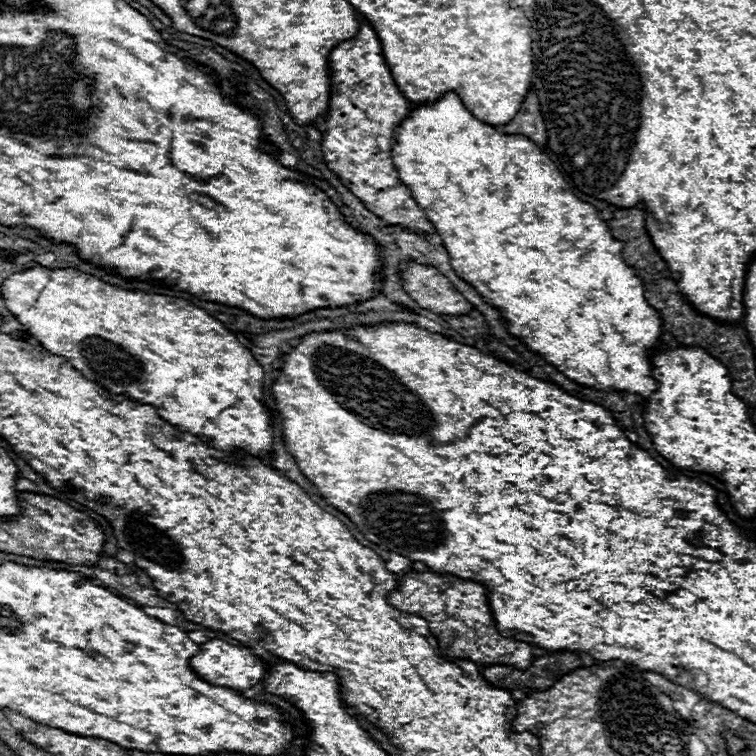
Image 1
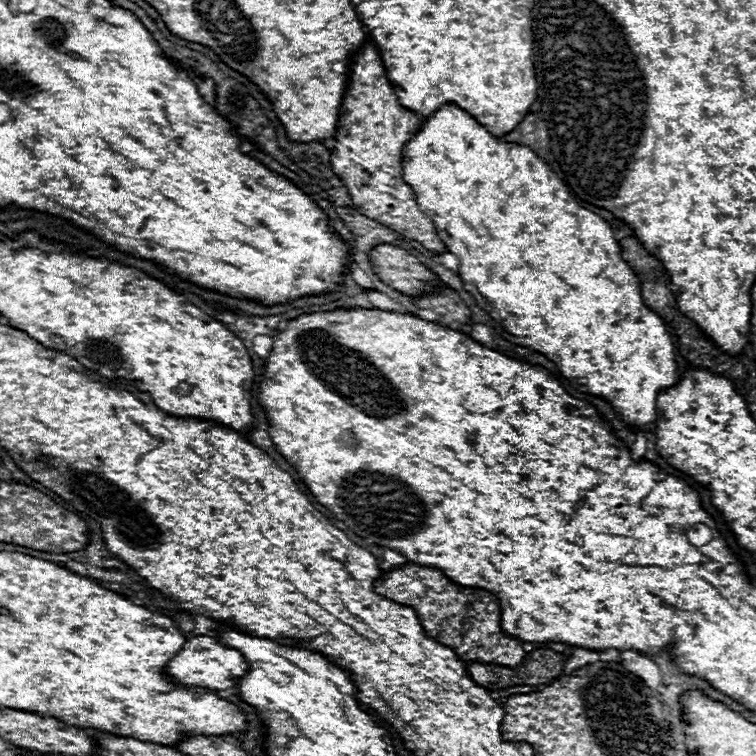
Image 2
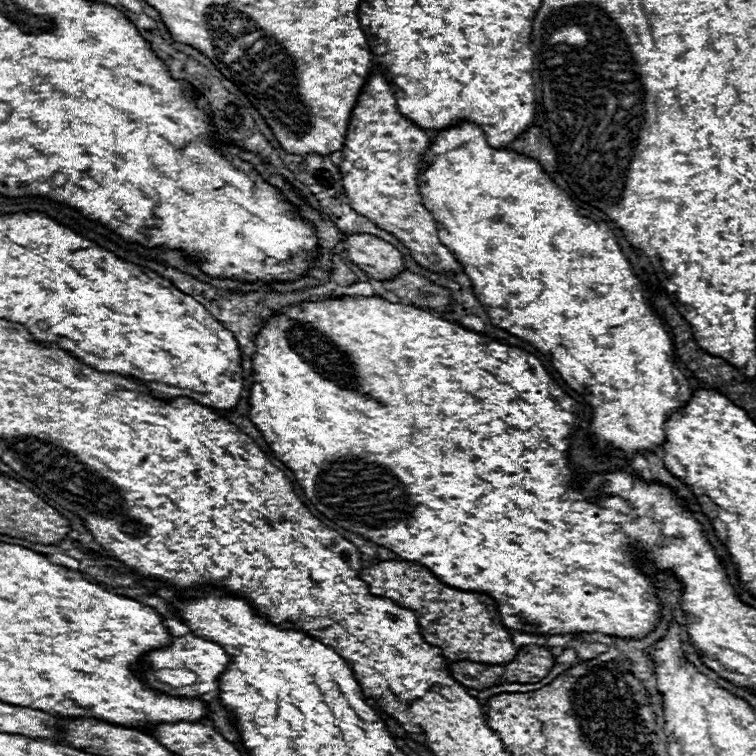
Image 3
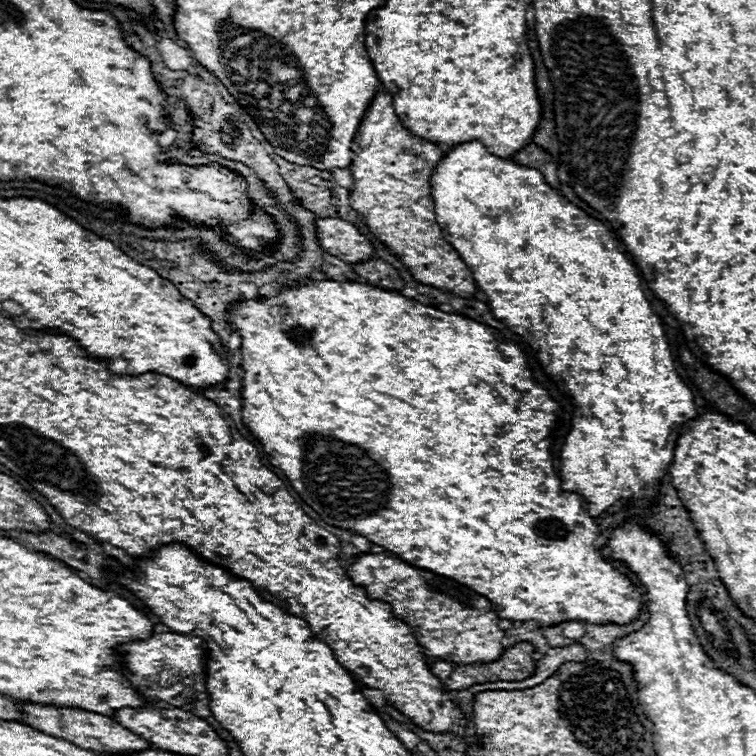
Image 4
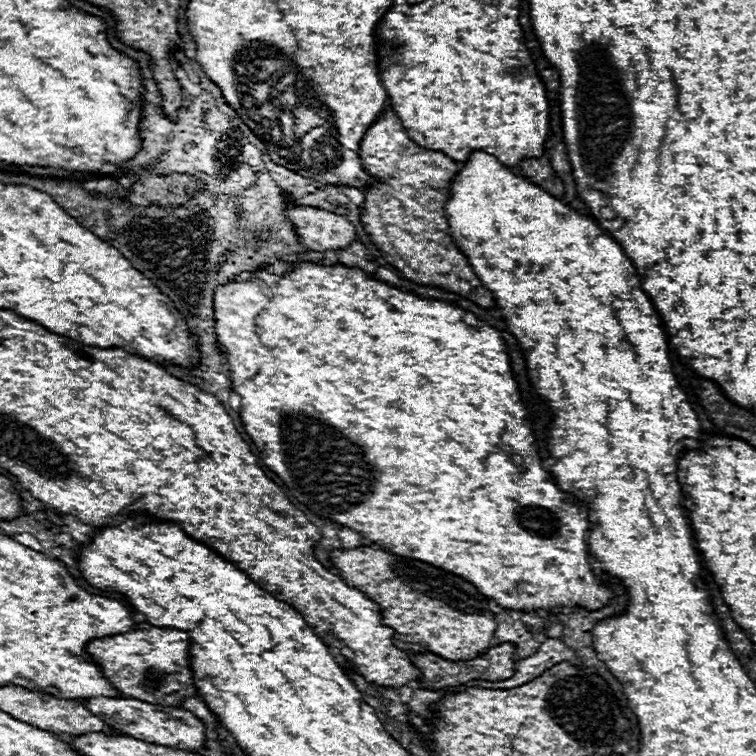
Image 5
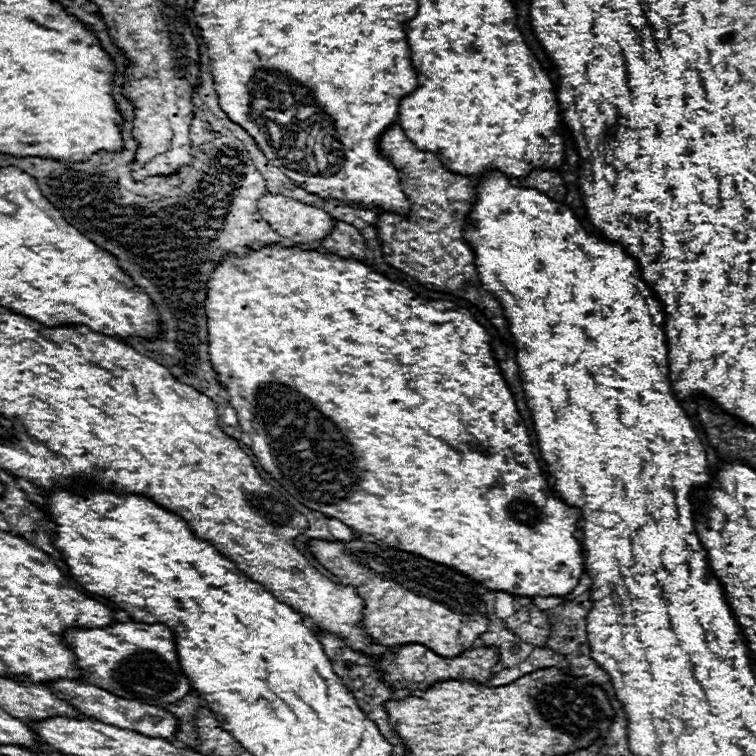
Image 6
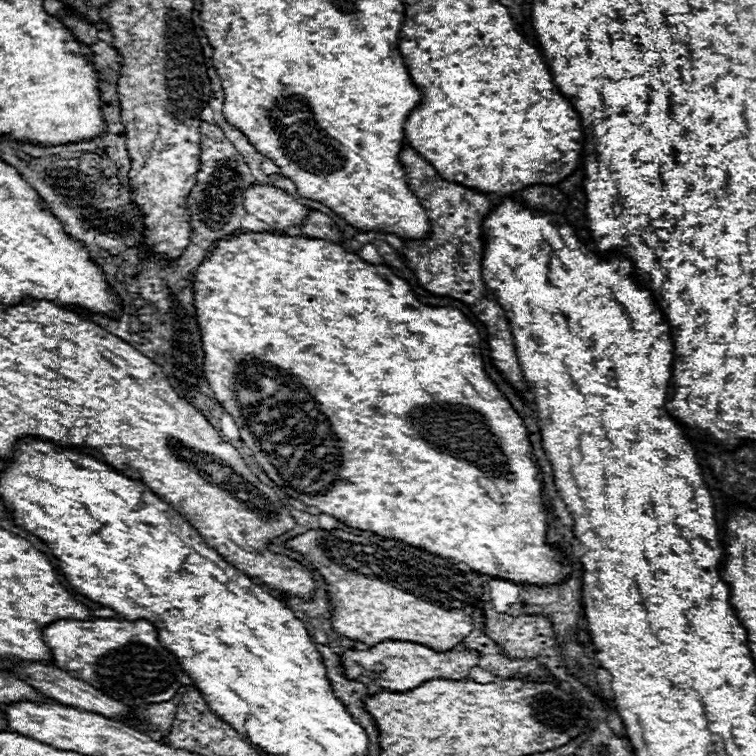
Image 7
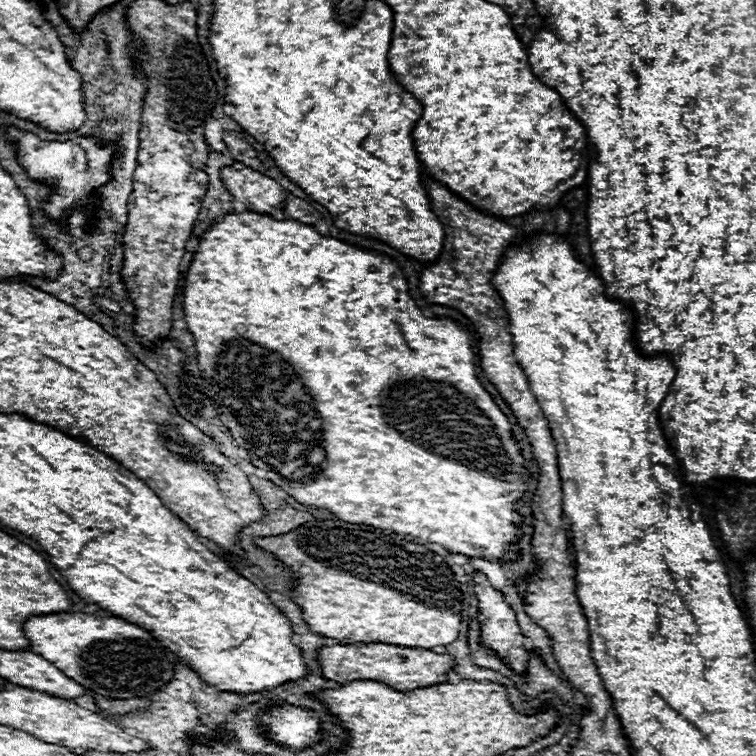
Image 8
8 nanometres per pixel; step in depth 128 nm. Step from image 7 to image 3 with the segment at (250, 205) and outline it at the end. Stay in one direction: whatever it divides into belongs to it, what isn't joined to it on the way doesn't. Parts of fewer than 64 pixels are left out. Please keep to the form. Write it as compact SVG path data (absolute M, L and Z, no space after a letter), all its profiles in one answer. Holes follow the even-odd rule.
M344 236L344 248L350 254L348 258L374 280L388 280L400 272L406 272L404 256L400 250L376 236Z

